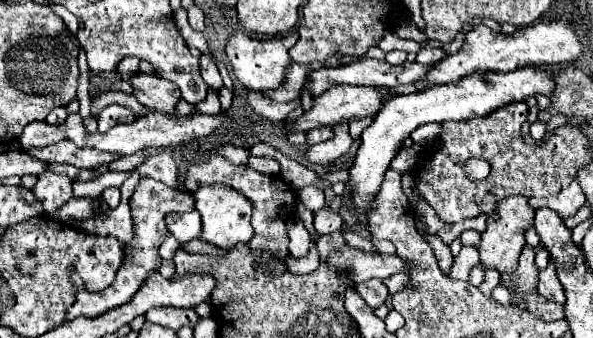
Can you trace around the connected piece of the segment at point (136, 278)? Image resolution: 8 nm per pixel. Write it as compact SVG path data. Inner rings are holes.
M145 179L143 183L143 193L133 193L129 199L131 205L131 215L133 215L133 239L129 243L123 245L123 251L129 255L125 259L125 263L119 267L115 281L111 283L111 287L91 293L85 289L85 283L81 281L79 275L73 275L73 287L75 287L75 302L69 307L69 315L67 321L83 315L83 317L99 317L99 313L105 313L107 309L115 309L123 303L127 303L137 291L139 287L149 279L149 275L157 273L161 267L161 257L159 257L159 247L167 237L167 227L165 227L165 217L167 213L187 213L195 209L195 197L189 191L177 191L167 187L167 193L163 195L163 183L155 181L155 179Z

